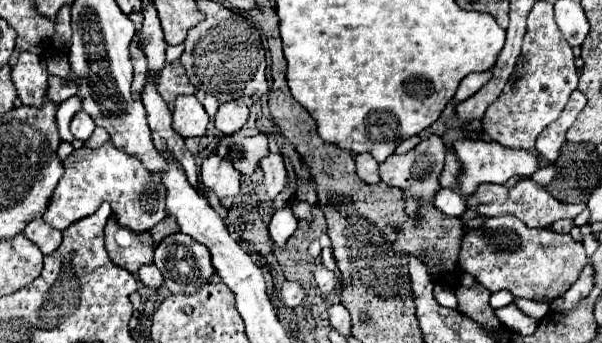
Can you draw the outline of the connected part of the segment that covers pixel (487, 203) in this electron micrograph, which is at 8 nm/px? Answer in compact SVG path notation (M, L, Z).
M517 181L515 187L505 187L505 185L497 185L497 183L481 183L477 187L477 191L473 195L469 195L467 209L475 211L477 215L491 215L491 217L511 213L517 219L521 219L527 227L549 227L557 219L577 217L585 209L585 203L565 205L565 203L559 203L555 197L551 197L543 187L537 187L533 181Z

